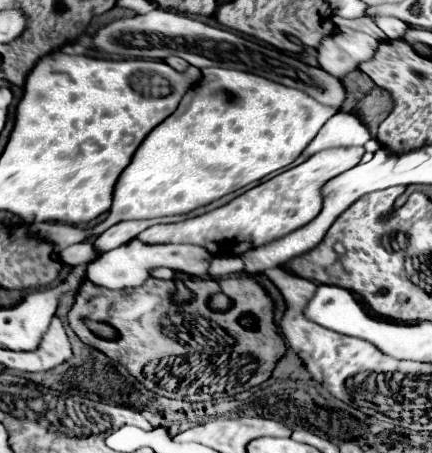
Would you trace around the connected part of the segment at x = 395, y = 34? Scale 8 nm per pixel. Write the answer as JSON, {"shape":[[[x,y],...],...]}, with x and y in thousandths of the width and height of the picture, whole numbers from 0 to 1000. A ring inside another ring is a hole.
{"shape":[[[882,35],[873,40],[873,57],[896,75],[900,88],[919,88],[919,84],[933,84],[938,66],[947,62],[938,49],[928,49],[924,40],[900,40],[900,35]]]}

